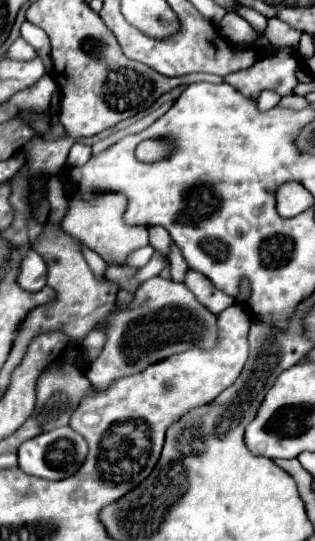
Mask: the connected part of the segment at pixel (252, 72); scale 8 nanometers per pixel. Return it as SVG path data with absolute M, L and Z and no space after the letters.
M276 52L268 58L258 60L254 66L246 70L238 70L224 76L224 82L250 100L258 100L258 96L264 90L272 90L280 96L290 96L298 86L298 80L294 76L296 68L298 68L296 56Z

